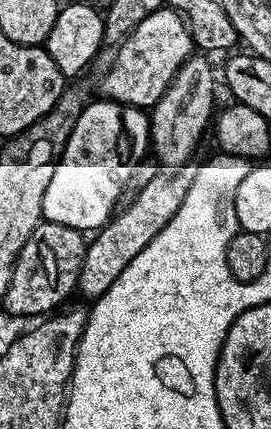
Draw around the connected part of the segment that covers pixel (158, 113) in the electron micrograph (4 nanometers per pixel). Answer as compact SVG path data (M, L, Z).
M193 56L182 64L182 68L176 73L174 80L168 89L160 97L150 110L150 136L152 148L161 162L172 167L179 168L189 161L188 158L196 150L196 145L200 142L200 137L204 134L204 129L208 126L208 121L212 118L212 101L216 98L216 82L218 86L218 74L212 71L212 66L207 62L207 57Z

